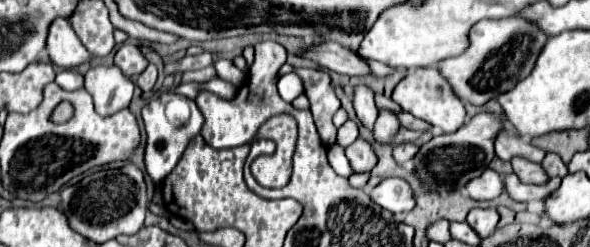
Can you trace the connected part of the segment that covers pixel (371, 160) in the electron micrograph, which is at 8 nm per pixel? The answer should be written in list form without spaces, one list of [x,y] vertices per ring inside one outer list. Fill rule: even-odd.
[[[357,139],[353,145],[349,145],[345,149],[345,155],[347,155],[347,159],[351,163],[351,169],[355,173],[369,173],[377,163],[377,157],[375,157],[371,145],[363,139]]]

